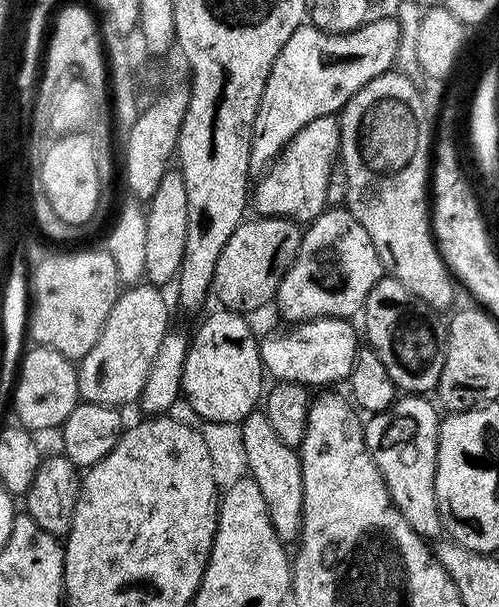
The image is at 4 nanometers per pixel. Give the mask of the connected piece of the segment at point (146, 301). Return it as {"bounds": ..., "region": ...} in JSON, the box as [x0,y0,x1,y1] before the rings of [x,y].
{"bounds":[78,282,169,406],"region":[[[140,282],[128,287],[115,301],[113,310],[89,354],[85,354],[78,361],[79,394],[88,404],[109,404],[112,406],[124,406],[130,402],[138,401],[141,390],[145,386],[145,378],[149,378],[149,370],[153,366],[153,357],[157,355],[157,346],[169,331],[167,325],[167,300],[162,296],[158,287],[147,282]]]}

